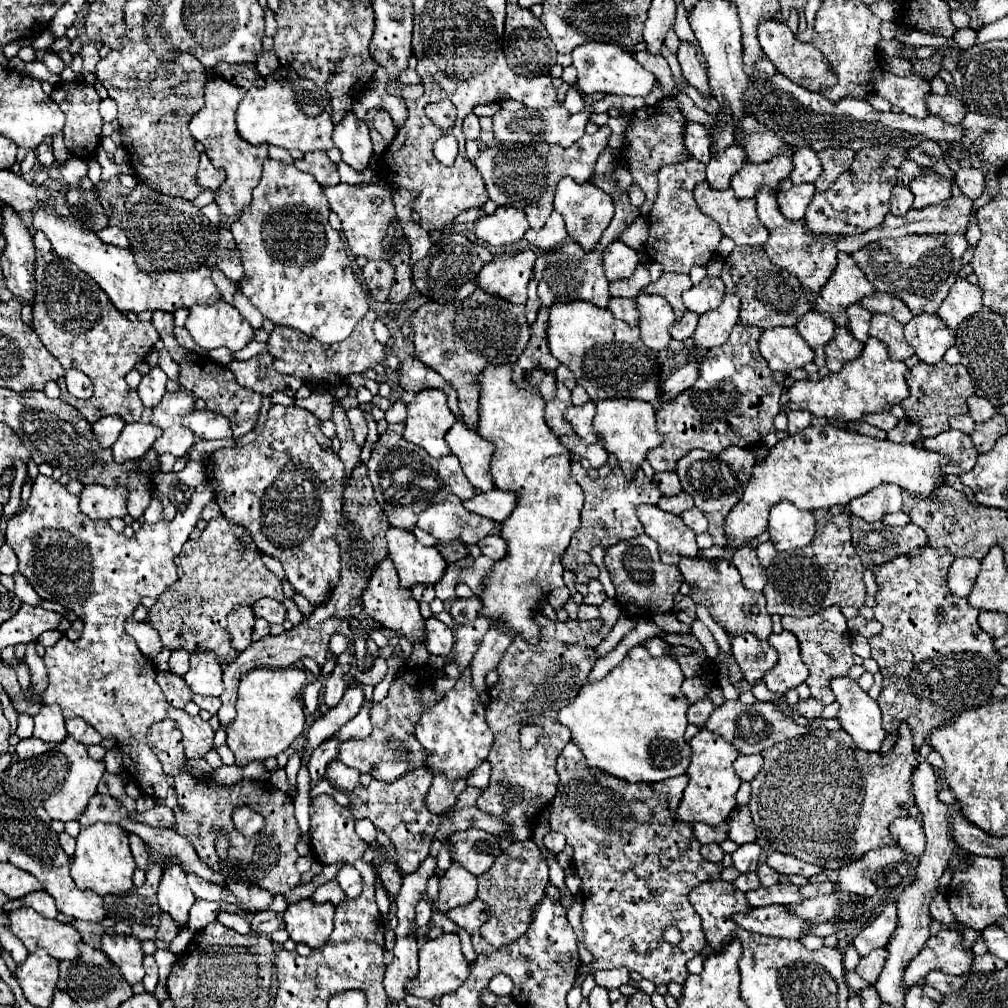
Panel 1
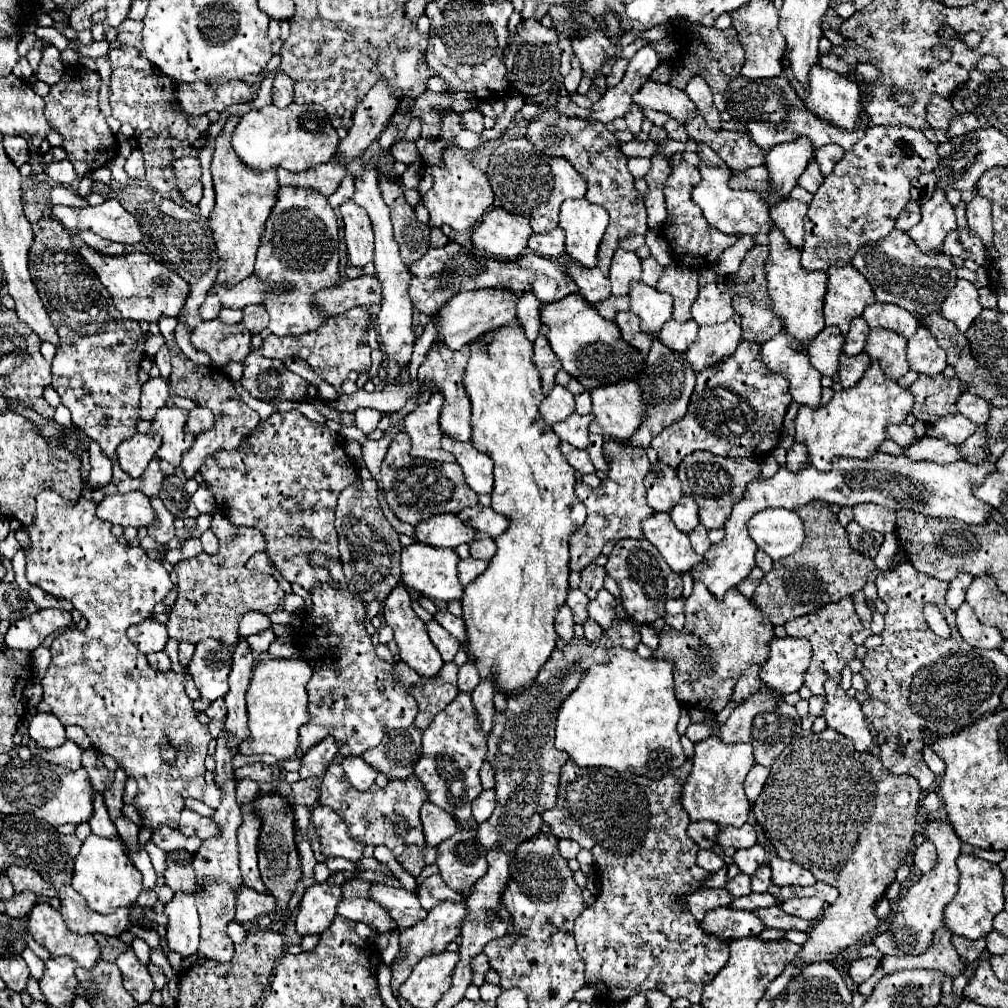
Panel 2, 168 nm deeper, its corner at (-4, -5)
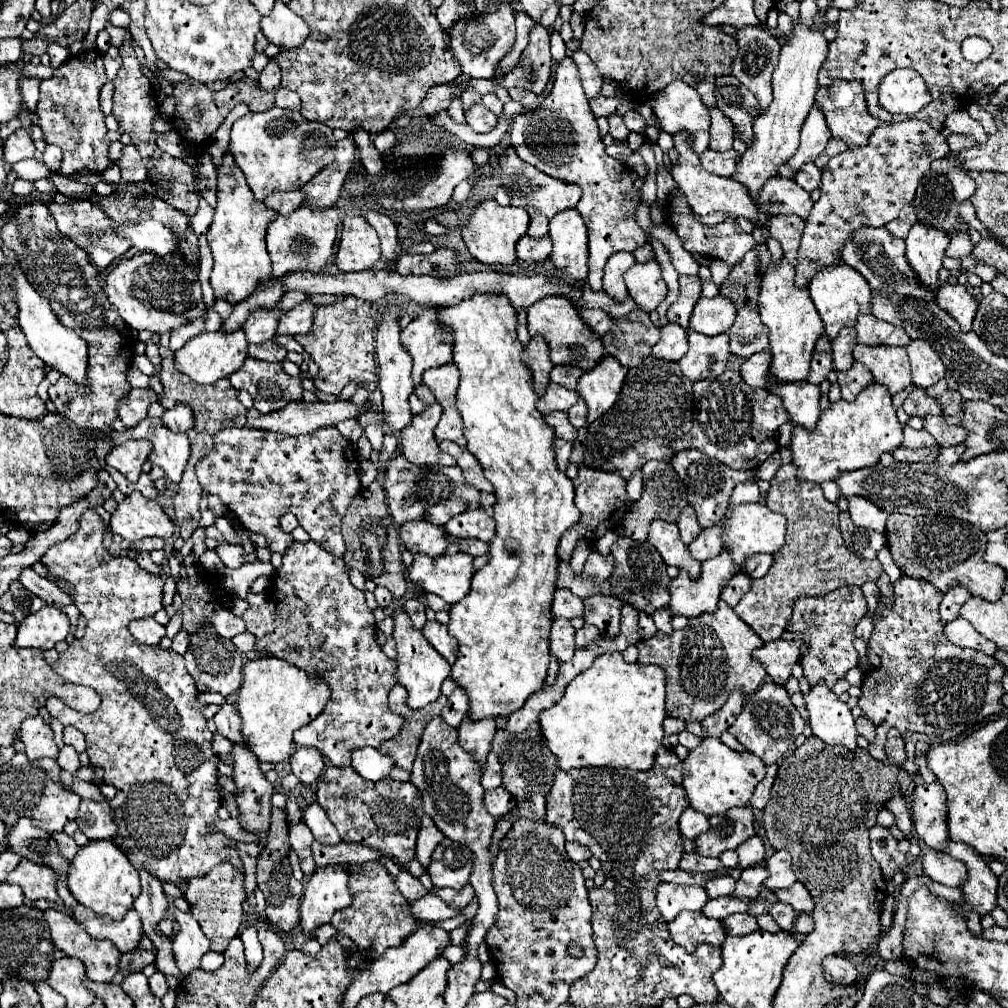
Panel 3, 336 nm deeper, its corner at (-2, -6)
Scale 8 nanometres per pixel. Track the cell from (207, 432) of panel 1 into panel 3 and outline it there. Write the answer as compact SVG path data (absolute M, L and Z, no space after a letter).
M183 404L173 406L171 410L167 410L167 412L163 414L163 424L165 424L169 430L173 430L173 432L187 432L187 430L191 430L193 424L195 424L193 412L191 412L189 406L183 406Z

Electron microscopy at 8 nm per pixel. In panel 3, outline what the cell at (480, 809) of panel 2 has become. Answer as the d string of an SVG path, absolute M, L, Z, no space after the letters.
M503 788L495 790L485 790L485 808L487 812L497 820L505 814L505 810L511 810L511 796Z

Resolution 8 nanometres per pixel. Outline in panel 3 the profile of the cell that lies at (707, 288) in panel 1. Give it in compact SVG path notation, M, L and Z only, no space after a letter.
M717 294L713 298L701 296L691 314L689 330L715 336L727 332L733 320L735 320L735 306L729 298L725 298L723 294Z

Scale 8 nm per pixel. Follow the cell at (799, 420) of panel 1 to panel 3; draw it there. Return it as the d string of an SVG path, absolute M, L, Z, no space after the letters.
M785 464L771 478L767 508L787 518L787 538L779 554L773 554L769 572L753 580L751 590L739 600L735 612L767 642L781 638L789 624L791 610L801 596L825 596L847 584L865 584L877 580L883 568L877 560L863 560L851 554L839 530L839 508L825 500L821 484L795 476L795 464Z

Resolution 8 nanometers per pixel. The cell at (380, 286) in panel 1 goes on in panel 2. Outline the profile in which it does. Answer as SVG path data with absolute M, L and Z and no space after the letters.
M375 275L357 277L357 279L343 279L341 285L333 289L321 289L317 293L317 305L325 309L329 315L341 315L357 305L371 307L381 303L381 283Z

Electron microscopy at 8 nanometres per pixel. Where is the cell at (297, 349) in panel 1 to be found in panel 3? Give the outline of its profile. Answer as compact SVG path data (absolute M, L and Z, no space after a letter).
M347 296L347 300L319 306L315 312L315 324L309 334L295 336L295 340L311 354L311 358L319 366L319 374L313 380L317 390L327 394L339 394L351 380L375 380L377 366L375 366L375 322L379 314L377 308L355 296Z

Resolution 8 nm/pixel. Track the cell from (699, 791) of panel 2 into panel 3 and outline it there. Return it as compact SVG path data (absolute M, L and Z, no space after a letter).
M703 738L695 750L689 750L683 766L683 788L687 792L687 800L693 810L705 816L725 814L735 806L747 806L755 786L765 774L765 764L755 754L735 752L719 738Z

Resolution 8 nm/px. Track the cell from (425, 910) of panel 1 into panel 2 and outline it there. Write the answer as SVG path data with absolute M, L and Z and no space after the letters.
M433 875L433 877L427 877L419 885L417 897L419 897L423 909L431 911L439 901L461 901L463 899L463 893L457 893L457 891L449 889L445 885L445 881L441 879L441 875Z

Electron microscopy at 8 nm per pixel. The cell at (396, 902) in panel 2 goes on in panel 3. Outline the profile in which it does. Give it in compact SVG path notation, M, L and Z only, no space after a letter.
M427 894L415 902L409 904L409 912L413 914L413 918L417 922L439 922L439 920L447 920L451 916L457 916L459 912L449 908L445 902L441 902L435 894Z

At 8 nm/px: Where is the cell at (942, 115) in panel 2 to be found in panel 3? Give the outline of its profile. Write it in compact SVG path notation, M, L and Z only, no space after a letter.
M955 110L947 116L945 120L945 128L949 132L959 132L959 134L971 134L977 142L983 142L983 138L987 138L987 132L983 130L983 126L979 122L975 122L967 110Z

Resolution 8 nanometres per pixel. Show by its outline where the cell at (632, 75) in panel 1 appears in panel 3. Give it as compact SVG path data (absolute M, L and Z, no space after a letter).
M671 82L665 90L651 94L649 106L653 108L653 112L655 112L661 128L665 132L669 132L669 134L677 134L679 130L689 132L695 138L693 150L697 154L701 154L703 150L709 148L709 124L711 124L709 122L709 108L701 102L701 98L699 98L699 94L697 94L695 88L691 88L685 82Z

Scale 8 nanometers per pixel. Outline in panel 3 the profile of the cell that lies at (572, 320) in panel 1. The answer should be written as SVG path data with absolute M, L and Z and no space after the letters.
M547 296L543 300L537 300L533 306L527 308L527 326L529 334L541 334L551 350L551 362L553 364L569 364L577 366L583 372L593 370L599 362L605 358L605 348L601 342L601 336L595 334L579 316L575 306L565 296Z

